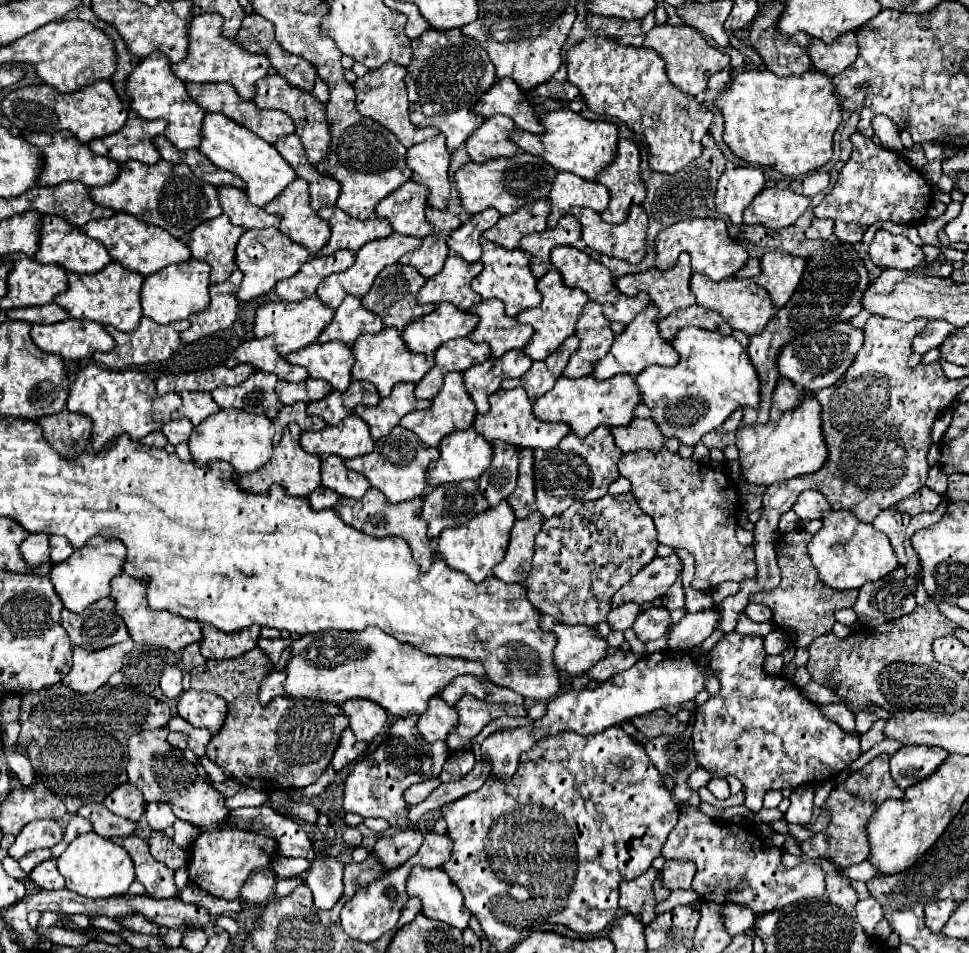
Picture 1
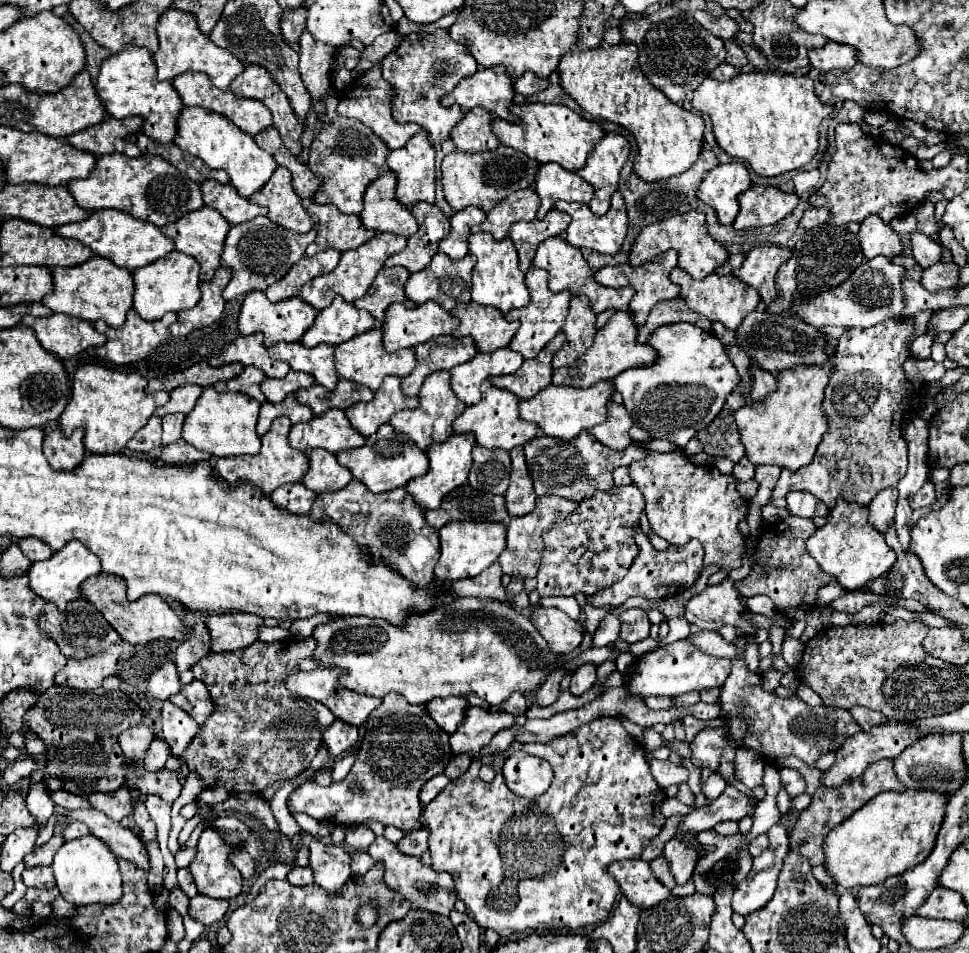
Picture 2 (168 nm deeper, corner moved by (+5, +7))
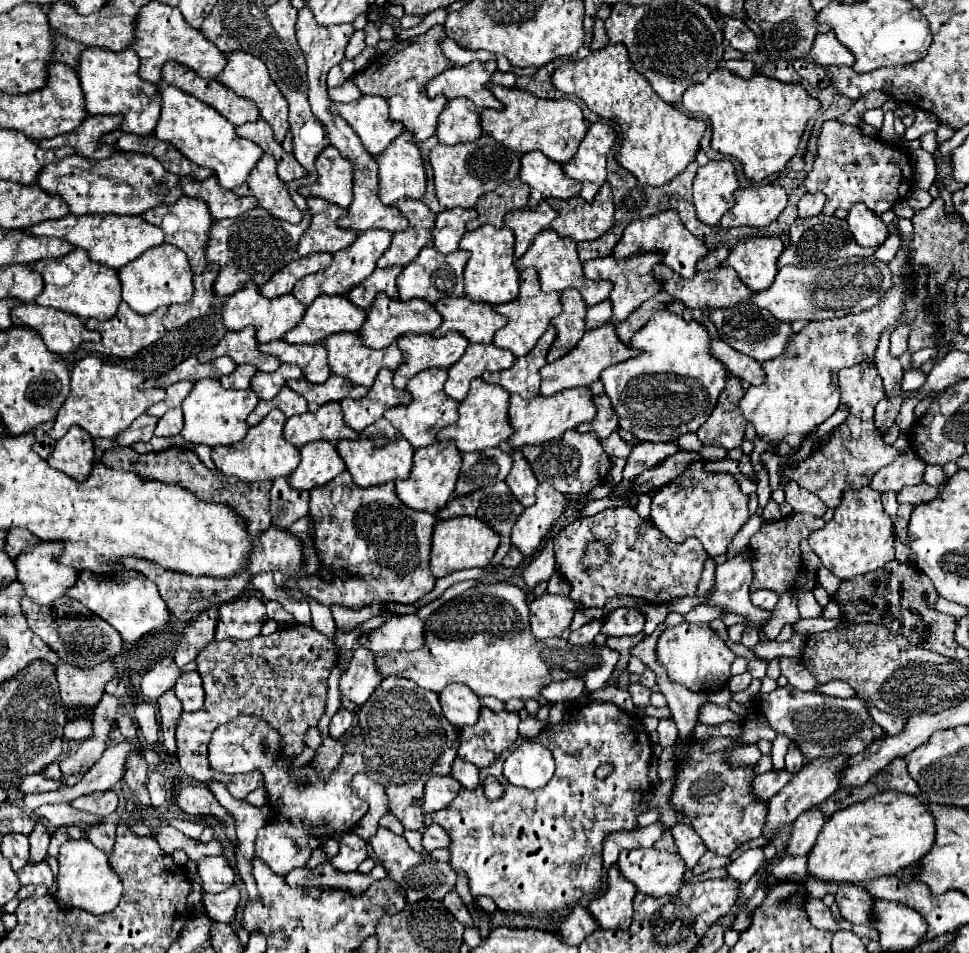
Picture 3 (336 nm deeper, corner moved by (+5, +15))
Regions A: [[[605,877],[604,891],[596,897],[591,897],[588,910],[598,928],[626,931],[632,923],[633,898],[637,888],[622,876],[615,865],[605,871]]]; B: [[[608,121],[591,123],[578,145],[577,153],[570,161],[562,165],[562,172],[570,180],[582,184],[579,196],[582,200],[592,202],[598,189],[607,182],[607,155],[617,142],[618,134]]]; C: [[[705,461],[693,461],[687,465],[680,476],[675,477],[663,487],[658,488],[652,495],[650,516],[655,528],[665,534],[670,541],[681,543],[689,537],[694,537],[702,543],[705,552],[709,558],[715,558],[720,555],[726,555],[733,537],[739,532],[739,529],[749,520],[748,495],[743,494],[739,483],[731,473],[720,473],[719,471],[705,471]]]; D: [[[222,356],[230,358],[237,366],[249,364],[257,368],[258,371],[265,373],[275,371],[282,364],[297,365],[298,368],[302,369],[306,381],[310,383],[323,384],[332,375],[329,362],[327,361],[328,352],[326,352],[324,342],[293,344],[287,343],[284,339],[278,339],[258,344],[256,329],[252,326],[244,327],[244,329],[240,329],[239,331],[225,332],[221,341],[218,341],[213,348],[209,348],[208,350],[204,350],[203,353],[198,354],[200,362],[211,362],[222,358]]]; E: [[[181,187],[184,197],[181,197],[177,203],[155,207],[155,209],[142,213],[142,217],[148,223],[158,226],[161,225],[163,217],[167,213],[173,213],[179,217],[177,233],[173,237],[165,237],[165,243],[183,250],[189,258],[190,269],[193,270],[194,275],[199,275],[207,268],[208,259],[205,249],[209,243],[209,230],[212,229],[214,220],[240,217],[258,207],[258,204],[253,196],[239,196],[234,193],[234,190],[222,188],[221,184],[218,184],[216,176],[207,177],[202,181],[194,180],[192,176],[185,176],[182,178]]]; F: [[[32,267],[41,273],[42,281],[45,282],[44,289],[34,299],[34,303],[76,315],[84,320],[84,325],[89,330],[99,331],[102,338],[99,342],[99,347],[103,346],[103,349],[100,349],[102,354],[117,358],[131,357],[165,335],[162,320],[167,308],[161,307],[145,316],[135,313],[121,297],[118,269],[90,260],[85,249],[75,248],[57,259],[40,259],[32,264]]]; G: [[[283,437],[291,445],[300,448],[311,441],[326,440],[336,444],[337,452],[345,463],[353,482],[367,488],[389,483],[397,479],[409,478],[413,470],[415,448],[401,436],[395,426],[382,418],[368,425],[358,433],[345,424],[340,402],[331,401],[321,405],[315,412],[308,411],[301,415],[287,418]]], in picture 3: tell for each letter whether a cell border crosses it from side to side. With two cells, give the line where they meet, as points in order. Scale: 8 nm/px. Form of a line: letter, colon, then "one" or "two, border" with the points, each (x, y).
A: one
B: one
C: one
D: two, border (258, 344), (257, 347), (262, 352), (273, 354), (282, 363)
E: two, border (184, 196), (194, 196), (197, 199), (201, 199), (208, 207), (209, 214), (214, 219)
F: two, border (122, 302), (117, 306), (116, 312), (105, 320), (100, 321), (93, 317), (84, 320)
G: two, border (360, 433), (354, 440), (341, 439), (335, 443)

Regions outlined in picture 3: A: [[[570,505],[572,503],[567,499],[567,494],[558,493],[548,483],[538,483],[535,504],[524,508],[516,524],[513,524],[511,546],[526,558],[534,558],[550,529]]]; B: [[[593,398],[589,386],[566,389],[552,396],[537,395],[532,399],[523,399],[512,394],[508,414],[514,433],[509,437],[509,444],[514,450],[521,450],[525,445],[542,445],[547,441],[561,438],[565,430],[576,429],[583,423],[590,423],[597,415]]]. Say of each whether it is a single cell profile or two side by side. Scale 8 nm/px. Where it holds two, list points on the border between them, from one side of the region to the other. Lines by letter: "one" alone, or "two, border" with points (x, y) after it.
A: one
B: one

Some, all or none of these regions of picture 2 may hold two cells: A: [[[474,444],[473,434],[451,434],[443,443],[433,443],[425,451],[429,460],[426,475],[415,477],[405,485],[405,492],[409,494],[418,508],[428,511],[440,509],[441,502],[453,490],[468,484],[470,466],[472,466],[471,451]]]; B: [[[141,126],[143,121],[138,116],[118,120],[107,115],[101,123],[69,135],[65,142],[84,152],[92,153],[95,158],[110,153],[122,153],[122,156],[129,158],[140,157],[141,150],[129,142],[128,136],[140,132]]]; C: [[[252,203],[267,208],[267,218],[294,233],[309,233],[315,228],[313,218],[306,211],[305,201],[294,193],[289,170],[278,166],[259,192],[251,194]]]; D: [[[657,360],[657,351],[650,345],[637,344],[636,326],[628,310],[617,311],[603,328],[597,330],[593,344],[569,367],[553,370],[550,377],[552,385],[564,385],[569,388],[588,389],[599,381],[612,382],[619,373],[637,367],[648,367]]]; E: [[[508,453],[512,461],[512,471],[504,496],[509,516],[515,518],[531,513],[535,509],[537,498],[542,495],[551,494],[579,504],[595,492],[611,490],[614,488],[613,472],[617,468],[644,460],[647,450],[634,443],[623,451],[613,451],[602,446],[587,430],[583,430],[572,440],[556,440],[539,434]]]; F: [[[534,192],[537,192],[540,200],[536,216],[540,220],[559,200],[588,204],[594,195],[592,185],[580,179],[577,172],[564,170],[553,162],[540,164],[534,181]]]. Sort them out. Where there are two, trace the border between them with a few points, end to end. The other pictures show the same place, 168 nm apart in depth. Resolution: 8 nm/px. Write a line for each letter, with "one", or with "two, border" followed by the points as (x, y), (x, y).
A: one
B: one
C: one
D: one
E: two, border (522, 445), (526, 469), (532, 481), (534, 492), (538, 496)
F: one

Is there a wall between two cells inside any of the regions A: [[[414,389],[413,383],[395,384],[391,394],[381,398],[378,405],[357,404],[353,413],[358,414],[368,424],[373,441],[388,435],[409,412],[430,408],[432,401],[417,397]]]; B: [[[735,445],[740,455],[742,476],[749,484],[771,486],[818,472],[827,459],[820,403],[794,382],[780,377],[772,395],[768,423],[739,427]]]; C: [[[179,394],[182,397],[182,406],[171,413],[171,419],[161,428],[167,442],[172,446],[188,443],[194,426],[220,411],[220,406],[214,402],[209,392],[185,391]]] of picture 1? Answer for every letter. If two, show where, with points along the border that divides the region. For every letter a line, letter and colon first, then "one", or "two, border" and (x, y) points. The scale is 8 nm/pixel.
A: one
B: two, border (806, 394), (796, 407), (786, 411), (776, 421), (769, 421)
C: two, border (171, 419), (186, 417), (194, 425)

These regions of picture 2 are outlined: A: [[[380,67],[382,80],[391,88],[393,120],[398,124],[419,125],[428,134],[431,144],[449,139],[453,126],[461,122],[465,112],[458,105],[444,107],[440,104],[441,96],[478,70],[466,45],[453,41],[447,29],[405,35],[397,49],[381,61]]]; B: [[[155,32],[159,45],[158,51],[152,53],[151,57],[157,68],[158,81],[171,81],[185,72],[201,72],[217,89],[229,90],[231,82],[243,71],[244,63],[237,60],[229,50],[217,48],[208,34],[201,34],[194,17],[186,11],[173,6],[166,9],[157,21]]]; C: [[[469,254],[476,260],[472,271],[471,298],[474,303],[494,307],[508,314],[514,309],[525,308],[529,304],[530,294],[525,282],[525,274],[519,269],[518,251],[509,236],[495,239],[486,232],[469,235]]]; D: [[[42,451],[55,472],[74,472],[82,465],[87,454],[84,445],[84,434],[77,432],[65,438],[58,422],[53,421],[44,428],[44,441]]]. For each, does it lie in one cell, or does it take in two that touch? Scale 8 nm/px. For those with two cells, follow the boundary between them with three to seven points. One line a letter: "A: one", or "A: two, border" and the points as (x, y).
A: one
B: one
C: one
D: one

